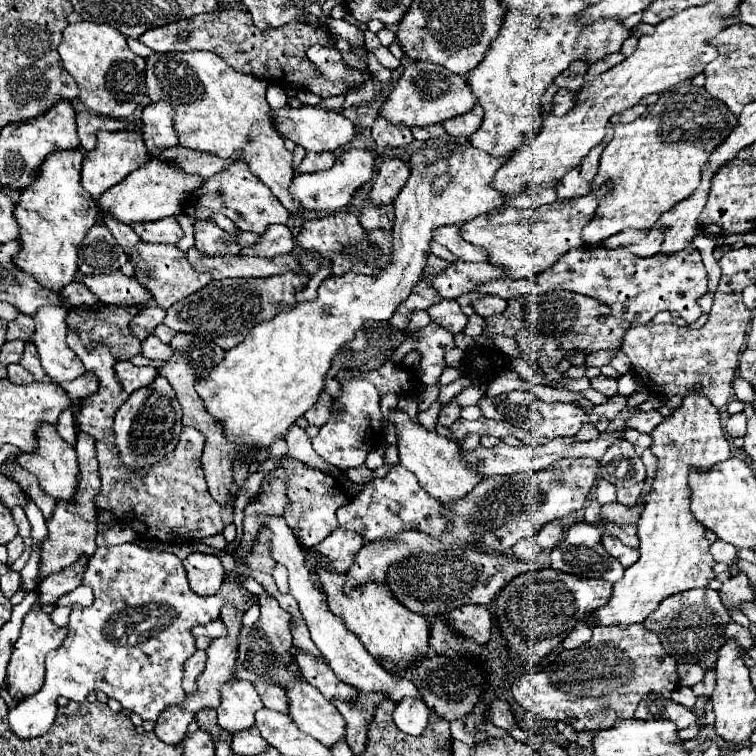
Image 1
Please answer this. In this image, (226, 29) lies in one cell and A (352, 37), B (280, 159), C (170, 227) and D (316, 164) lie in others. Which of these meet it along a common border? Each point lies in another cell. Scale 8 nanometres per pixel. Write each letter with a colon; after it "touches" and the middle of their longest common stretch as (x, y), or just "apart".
A: touches (328, 29)
B: touches (218, 56)
C: apart
D: apart

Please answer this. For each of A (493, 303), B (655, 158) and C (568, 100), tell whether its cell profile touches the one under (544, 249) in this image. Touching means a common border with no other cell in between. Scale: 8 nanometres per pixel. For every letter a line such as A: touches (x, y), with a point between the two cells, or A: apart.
A: apart
B: touches (596, 207)
C: apart

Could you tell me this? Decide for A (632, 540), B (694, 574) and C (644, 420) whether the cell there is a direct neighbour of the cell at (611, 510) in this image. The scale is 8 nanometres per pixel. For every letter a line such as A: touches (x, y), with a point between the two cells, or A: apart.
A: touches (620, 526)
B: touches (639, 514)
C: apart

